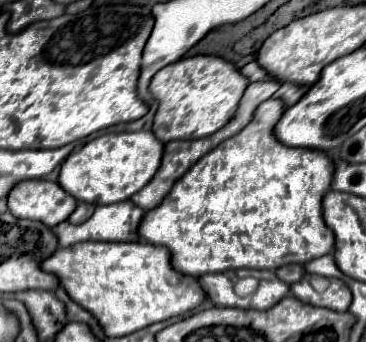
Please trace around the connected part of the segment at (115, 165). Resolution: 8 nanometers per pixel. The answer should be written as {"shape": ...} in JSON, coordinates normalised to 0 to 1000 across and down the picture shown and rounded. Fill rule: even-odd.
{"shape":[[[410,380],[279,392],[230,421],[213,444],[197,444],[180,474],[169,474],[158,538],[213,591],[240,591],[257,602],[317,596],[388,556],[426,509],[437,468],[443,415],[432,415]]]}

